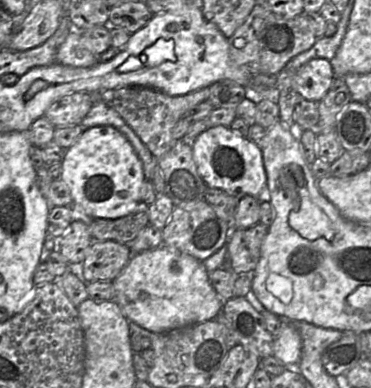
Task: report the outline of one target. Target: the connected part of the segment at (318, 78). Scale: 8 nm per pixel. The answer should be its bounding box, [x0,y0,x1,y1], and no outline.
[294,58,335,102]

